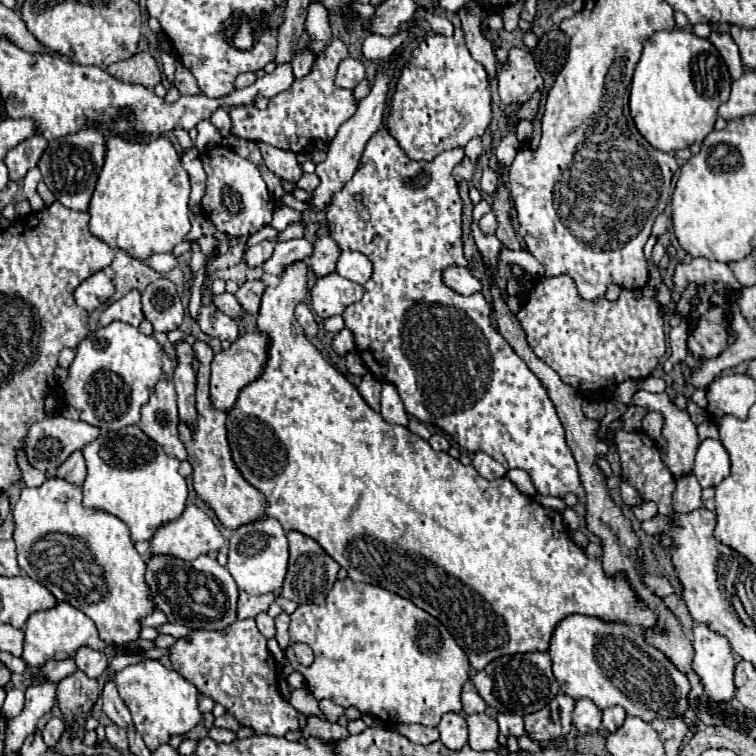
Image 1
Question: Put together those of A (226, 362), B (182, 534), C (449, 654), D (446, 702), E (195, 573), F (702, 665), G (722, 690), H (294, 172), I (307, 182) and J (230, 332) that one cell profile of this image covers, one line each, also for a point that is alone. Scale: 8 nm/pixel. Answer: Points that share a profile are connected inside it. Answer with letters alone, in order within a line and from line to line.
A
B
C D
E
F G
H
I
J

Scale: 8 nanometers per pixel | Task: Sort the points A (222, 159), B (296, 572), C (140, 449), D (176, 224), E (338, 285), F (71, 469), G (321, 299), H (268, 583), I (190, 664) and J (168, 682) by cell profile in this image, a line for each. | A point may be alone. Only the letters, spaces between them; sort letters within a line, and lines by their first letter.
A
B
C
D
E G
F
H
I
J

